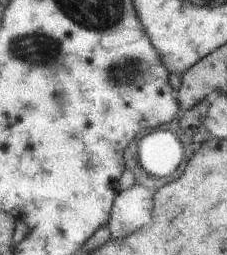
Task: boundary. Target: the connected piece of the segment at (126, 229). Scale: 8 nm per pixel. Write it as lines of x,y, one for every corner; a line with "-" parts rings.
133,184
129,189
119,190
119,195
114,199
113,213
108,222
110,231
115,239
121,239
125,235
131,235
142,227
149,226
151,221
151,209
153,209
153,189
140,184

